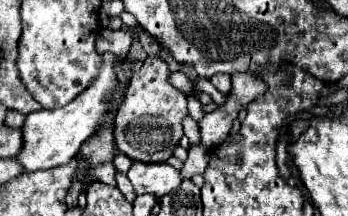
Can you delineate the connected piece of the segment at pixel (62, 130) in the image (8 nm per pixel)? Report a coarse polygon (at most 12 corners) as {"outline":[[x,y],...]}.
{"outline":[[124,64],[100,74],[64,108],[26,116],[16,158],[28,172],[64,166],[112,108]]}

